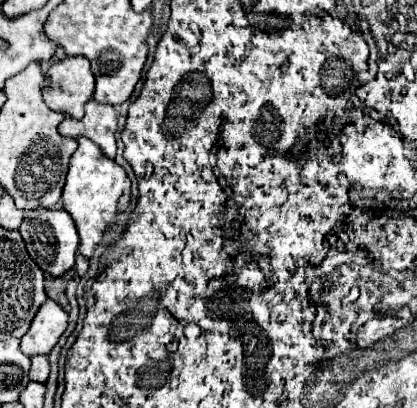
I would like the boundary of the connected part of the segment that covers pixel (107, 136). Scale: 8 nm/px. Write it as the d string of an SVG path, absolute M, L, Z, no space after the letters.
M90 100L86 102L86 116L82 120L74 120L66 116L60 122L58 132L60 136L74 138L74 140L80 136L86 136L92 142L96 142L108 158L114 158L116 156L116 120L118 120L118 114L112 106L96 104L94 100Z

